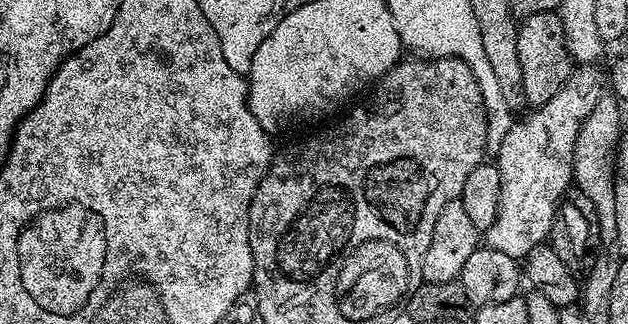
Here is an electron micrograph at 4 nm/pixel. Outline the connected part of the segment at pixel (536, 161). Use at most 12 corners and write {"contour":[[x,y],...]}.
{"contour":[[599,70],[567,85],[497,148],[501,201],[486,246],[522,260],[573,183]]}

